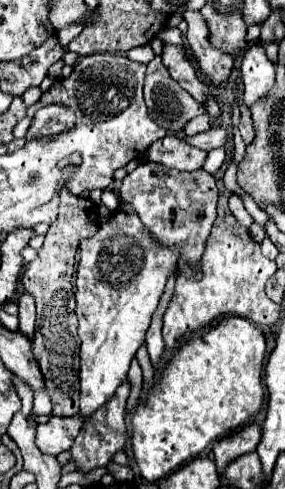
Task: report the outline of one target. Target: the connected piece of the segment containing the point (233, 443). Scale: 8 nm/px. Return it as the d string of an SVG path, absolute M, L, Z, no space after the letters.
M250 424L246 428L242 428L240 432L222 438L222 442L218 440L214 444L214 456L216 456L216 466L218 472L224 472L224 468L230 464L230 460L236 460L248 452L254 452L258 442L260 442L262 430L258 424Z

